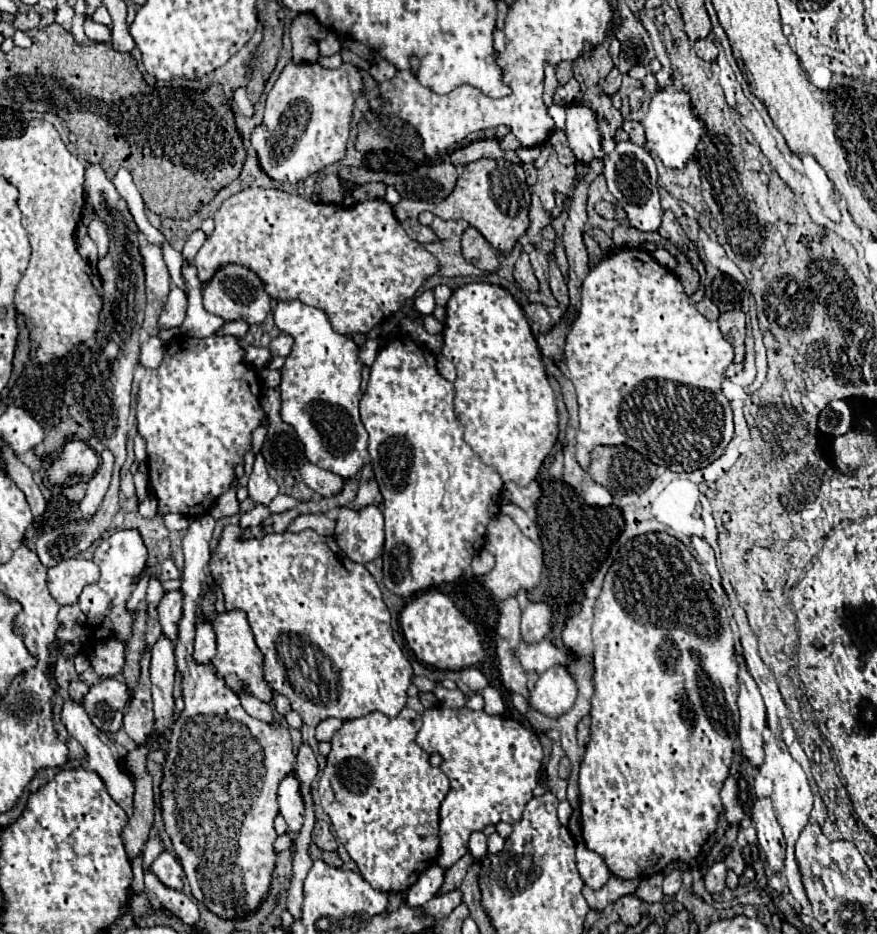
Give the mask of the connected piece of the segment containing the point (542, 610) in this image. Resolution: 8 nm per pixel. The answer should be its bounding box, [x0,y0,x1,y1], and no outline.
[521,602,553,642]

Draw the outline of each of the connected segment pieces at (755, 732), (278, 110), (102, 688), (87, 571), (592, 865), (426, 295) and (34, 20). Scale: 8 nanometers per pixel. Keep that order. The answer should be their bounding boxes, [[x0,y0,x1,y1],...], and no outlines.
[[735,652,765,766],[253,62,363,184],[83,678,127,734],[49,558,99,606],[577,842,611,890],[415,290,435,316],[13,10,41,30]]

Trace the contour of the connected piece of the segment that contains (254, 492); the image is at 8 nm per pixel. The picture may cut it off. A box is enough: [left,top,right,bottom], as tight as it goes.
[247,454,279,506]

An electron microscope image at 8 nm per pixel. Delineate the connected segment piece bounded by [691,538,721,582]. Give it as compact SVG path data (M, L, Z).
M691 538L691 544L697 552L697 560L705 566L707 574L715 580L715 582L721 582L721 574L717 570L717 562L715 562L715 554L713 554L713 548L703 540L703 538Z

